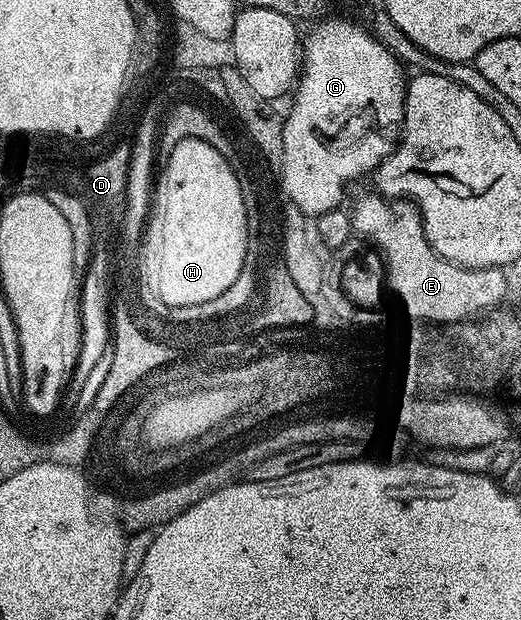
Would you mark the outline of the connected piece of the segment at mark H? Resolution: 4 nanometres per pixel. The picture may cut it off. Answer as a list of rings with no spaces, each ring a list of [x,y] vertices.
[[[197,138],[177,142],[173,154],[169,154],[169,162],[162,165],[161,171],[163,181],[160,179],[157,184],[158,195],[163,195],[163,217],[159,220],[159,264],[157,260],[160,300],[171,309],[209,302],[209,298],[225,294],[244,268],[247,228],[241,186],[229,162],[209,146],[209,142]]]

